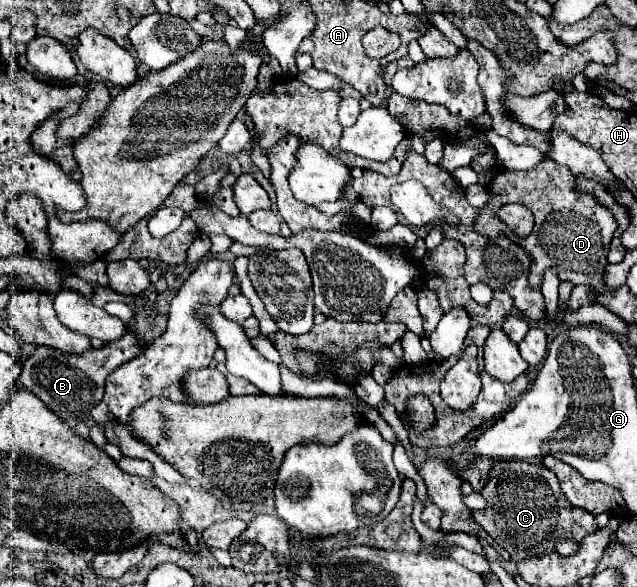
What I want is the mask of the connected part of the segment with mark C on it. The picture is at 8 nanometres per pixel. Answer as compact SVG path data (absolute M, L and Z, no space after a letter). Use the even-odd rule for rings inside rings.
M493 461L489 479L481 491L487 507L471 511L473 519L493 537L513 561L557 553L557 545L565 539L581 541L585 535L597 533L595 515L573 507L559 489L557 477L543 465L533 461Z

